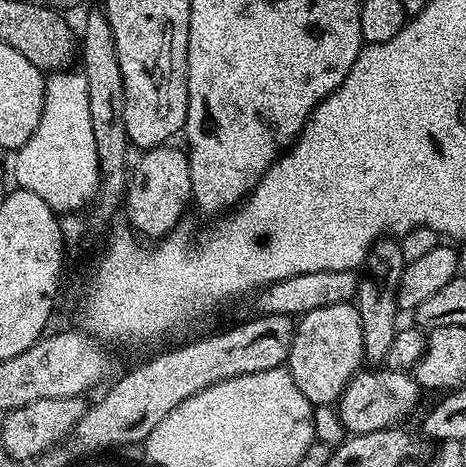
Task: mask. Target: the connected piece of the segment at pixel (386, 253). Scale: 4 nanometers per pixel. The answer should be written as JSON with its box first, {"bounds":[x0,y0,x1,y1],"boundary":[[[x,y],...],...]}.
{"bounds":[354,237,404,364],"boundary":[[[392,237],[379,239],[368,251],[368,256],[364,258],[362,274],[356,285],[354,302],[358,309],[358,317],[362,317],[362,345],[364,346],[364,358],[369,364],[383,364],[390,353],[390,344],[394,342],[398,330],[396,294],[398,293],[398,281],[404,272],[404,264],[399,242]]]}

